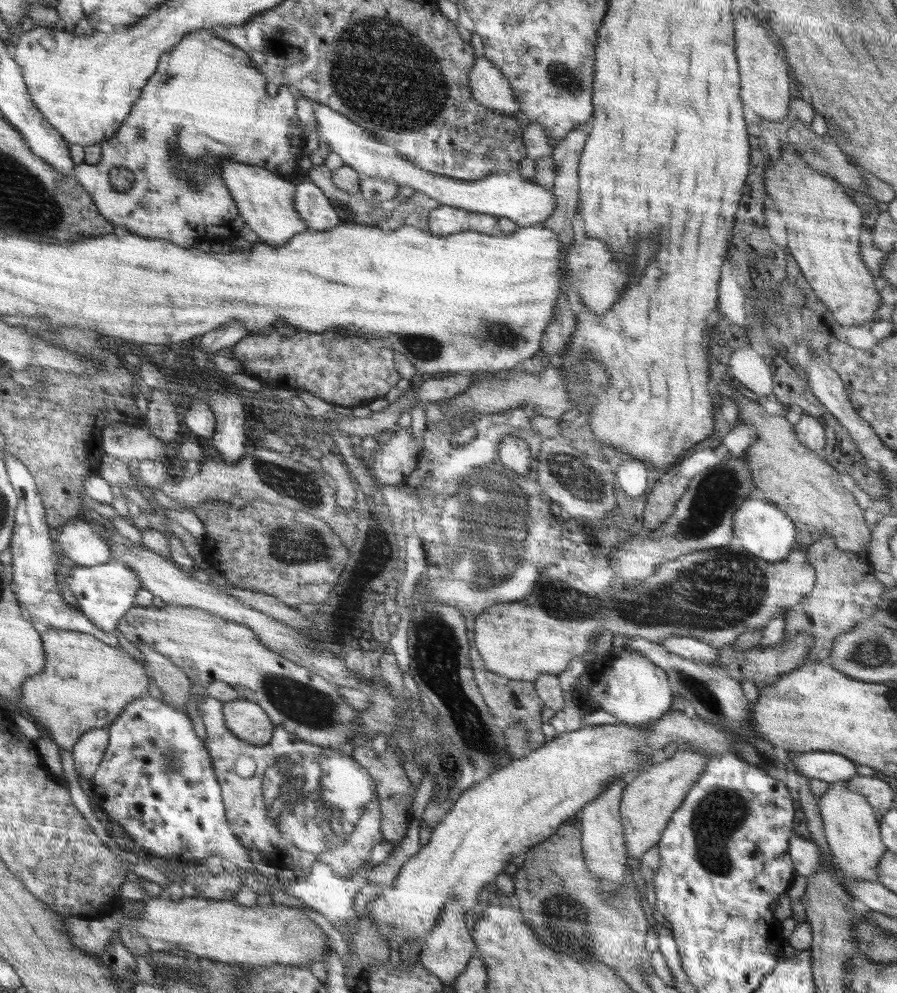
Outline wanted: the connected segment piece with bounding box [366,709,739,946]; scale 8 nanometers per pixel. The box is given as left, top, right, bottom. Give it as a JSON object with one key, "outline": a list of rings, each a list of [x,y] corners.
{"outline":[[[671,709],[648,727],[606,724],[560,734],[544,746],[532,750],[528,756],[514,758],[482,782],[466,789],[453,804],[451,812],[433,828],[429,842],[422,845],[420,851],[402,865],[394,880],[394,887],[383,890],[379,897],[367,904],[367,914],[370,911],[379,933],[388,943],[392,933],[397,933],[399,946],[405,943],[406,938],[424,941],[425,936],[432,933],[438,924],[442,907],[448,901],[458,901],[467,914],[472,914],[470,908],[476,906],[480,888],[495,880],[514,856],[525,853],[535,844],[552,837],[562,824],[569,823],[572,816],[578,814],[589,802],[597,800],[607,786],[622,779],[624,774],[637,769],[642,771],[657,762],[662,758],[664,748],[672,742],[676,742],[678,748],[685,745],[692,750],[719,756],[722,752],[730,751],[738,739],[739,736],[733,736],[729,730],[712,726],[710,722],[698,717],[688,718],[682,712]]]}

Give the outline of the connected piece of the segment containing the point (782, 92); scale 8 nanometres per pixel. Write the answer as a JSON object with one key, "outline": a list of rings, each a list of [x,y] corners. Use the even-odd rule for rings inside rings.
{"outline":[[[742,9],[741,13],[736,14],[735,53],[739,66],[741,102],[760,119],[769,121],[781,121],[786,116],[795,89],[782,47],[776,44],[776,40],[748,9]]]}

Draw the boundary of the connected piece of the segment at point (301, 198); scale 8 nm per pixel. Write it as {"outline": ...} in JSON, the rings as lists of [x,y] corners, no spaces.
{"outline":[[[303,180],[296,186],[294,207],[306,223],[308,231],[324,232],[336,228],[341,222],[323,191],[308,180]]]}

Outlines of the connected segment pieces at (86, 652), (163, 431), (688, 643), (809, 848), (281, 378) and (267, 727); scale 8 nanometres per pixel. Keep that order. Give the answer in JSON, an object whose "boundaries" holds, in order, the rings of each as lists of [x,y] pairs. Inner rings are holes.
{"boundaries":[[[[48,629],[46,632],[41,633],[42,643],[45,644],[45,652],[46,652],[46,666],[45,669],[42,670],[40,674],[36,674],[32,678],[26,678],[25,685],[21,687],[21,699],[19,700],[20,705],[26,709],[23,714],[29,717],[32,722],[34,722],[40,729],[45,731],[43,734],[47,735],[50,739],[52,739],[59,747],[71,751],[73,746],[77,744],[80,740],[81,736],[89,732],[92,729],[98,729],[102,727],[108,727],[112,725],[114,721],[117,720],[118,716],[122,714],[124,708],[126,706],[130,706],[130,702],[134,702],[144,690],[147,690],[149,687],[149,677],[150,674],[146,666],[142,665],[141,662],[137,662],[132,656],[127,654],[123,648],[121,647],[110,647],[106,645],[104,642],[101,642],[97,636],[88,634],[85,632],[76,632],[69,630],[60,630],[60,629]],[[104,710],[106,712],[106,716],[102,716],[102,718],[98,718],[96,716],[97,712]]],[[[153,388],[148,408],[145,424],[149,430],[162,442],[174,440],[178,436],[180,420],[166,388]]],[[[669,636],[658,644],[666,647],[666,650],[692,661],[710,664],[718,659],[718,649],[714,650],[710,644],[692,637]]],[[[793,834],[789,840],[789,855],[796,875],[808,878],[815,872],[821,872],[820,858],[823,856],[820,855],[818,844],[811,839]]],[[[272,328],[270,330],[270,334],[268,336],[264,336],[266,332],[257,332],[248,334],[242,340],[239,340],[235,346],[234,351],[230,356],[238,359],[244,366],[245,366],[245,373],[254,376],[254,378],[258,380],[265,380],[266,382],[273,384],[276,388],[284,388],[284,389],[294,389],[294,390],[307,390],[314,394],[314,396],[318,396],[318,398],[322,398],[333,405],[340,405],[346,407],[357,407],[357,406],[364,406],[368,405],[372,402],[372,400],[376,400],[377,398],[382,398],[382,396],[386,396],[386,392],[388,390],[392,390],[394,386],[396,386],[396,382],[400,380],[400,376],[398,376],[398,372],[396,372],[396,368],[394,368],[394,352],[392,350],[388,350],[388,348],[384,348],[382,346],[382,342],[380,340],[368,340],[366,336],[347,336],[346,334],[342,334],[338,331],[328,330],[324,333],[314,333],[308,331],[300,331],[298,330],[296,336],[286,337],[280,335],[276,328]]],[[[242,698],[223,704],[225,725],[232,734],[254,746],[272,740],[275,727],[260,703]]]]}

